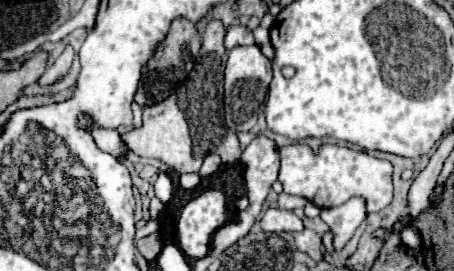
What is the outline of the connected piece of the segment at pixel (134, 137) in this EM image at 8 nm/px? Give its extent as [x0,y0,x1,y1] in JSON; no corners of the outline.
[122,93,192,173]

